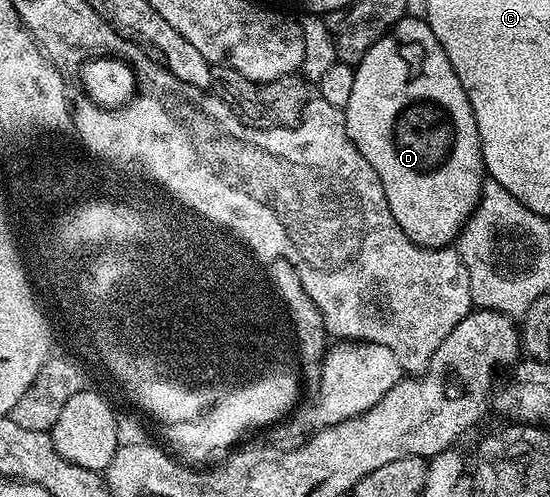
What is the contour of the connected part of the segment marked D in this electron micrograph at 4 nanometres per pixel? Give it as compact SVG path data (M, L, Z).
M421 18L400 20L363 54L355 70L353 93L343 109L345 133L381 179L387 206L410 242L421 248L448 249L481 203L481 143L465 85L459 82L431 26Z

